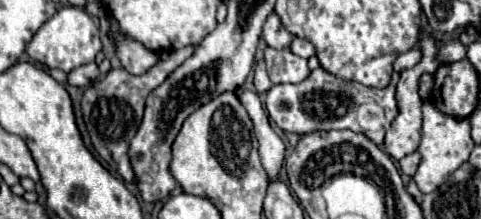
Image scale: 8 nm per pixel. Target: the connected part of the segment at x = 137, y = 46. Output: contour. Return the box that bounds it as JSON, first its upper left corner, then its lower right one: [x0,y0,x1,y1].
[116,34,160,76]

